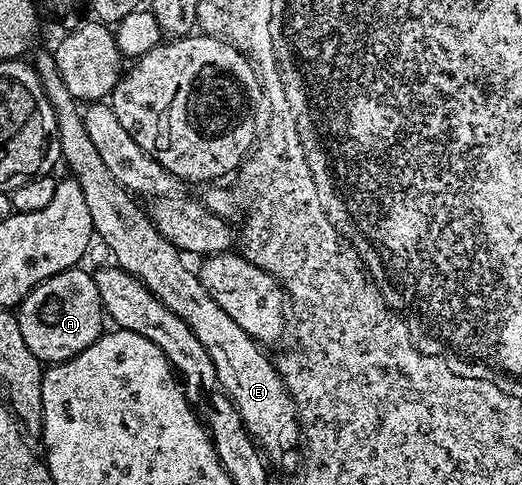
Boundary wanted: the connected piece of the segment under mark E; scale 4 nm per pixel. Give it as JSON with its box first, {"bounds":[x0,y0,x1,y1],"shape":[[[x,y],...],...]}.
{"bounds":[33,50,301,467],"shape":[[[50,50],[39,51],[33,58],[33,66],[41,85],[45,89],[45,97],[49,97],[49,105],[53,105],[55,114],[55,135],[59,139],[59,151],[67,162],[70,174],[81,185],[81,193],[85,193],[85,206],[89,209],[89,217],[93,221],[93,232],[111,250],[114,266],[137,277],[165,307],[193,329],[197,341],[205,345],[205,353],[209,353],[209,361],[213,361],[213,369],[217,369],[219,384],[233,401],[233,405],[243,418],[243,425],[252,439],[262,441],[262,450],[275,458],[279,467],[291,467],[295,463],[295,443],[291,439],[300,438],[301,428],[299,416],[295,414],[295,402],[287,392],[287,386],[279,375],[279,368],[274,362],[267,360],[262,346],[233,321],[225,310],[217,305],[211,294],[203,286],[198,274],[186,267],[182,252],[162,237],[155,228],[151,216],[142,206],[138,207],[136,196],[120,185],[117,177],[109,173],[109,165],[97,153],[97,145],[89,137],[89,129],[83,124],[83,111],[80,100],[69,93],[69,85],[61,81],[61,73],[57,69],[57,61]]]}

